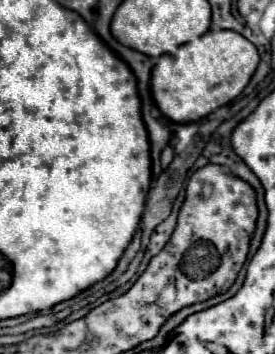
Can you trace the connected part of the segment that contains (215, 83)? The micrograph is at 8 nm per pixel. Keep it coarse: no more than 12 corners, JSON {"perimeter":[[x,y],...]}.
{"perimeter":[[237,31],[161,55],[153,99],[171,123],[233,101],[259,65]]}

